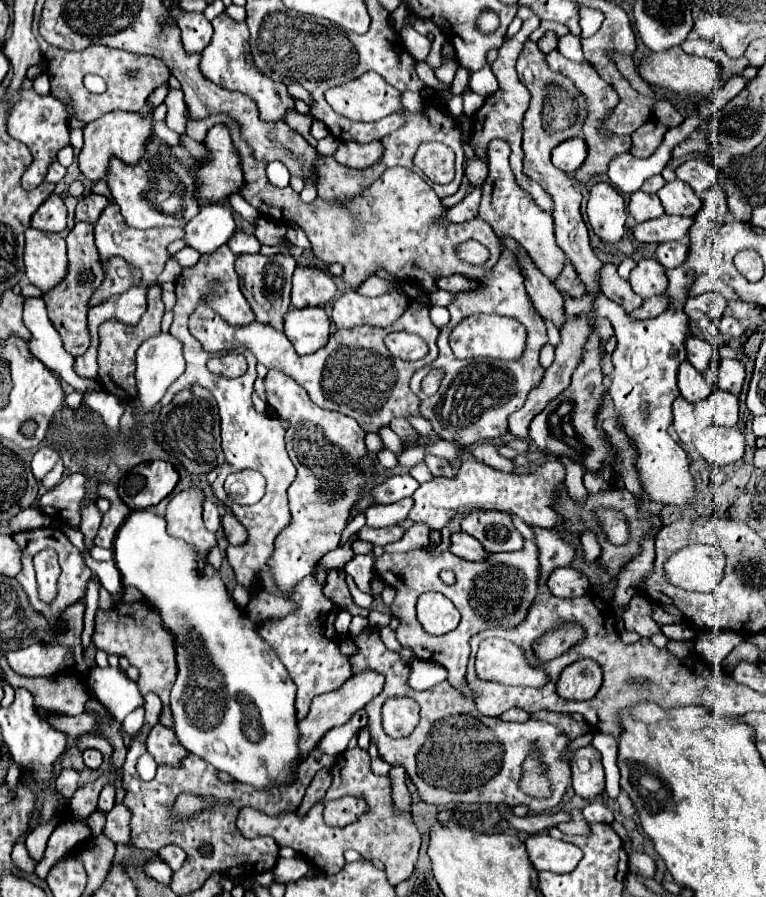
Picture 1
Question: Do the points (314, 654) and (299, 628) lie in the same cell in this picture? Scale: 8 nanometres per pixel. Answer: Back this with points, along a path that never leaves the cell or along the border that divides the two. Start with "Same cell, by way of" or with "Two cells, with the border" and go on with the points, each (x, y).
Same cell, by way of (312, 649)

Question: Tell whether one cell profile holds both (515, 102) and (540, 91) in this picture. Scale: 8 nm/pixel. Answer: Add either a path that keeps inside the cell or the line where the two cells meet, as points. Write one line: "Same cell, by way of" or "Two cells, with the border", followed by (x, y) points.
Two cells, with the border (529, 40), (525, 43), (516, 62), (518, 78), (530, 93), (528, 109), (522, 122), (522, 148), (524, 156)

